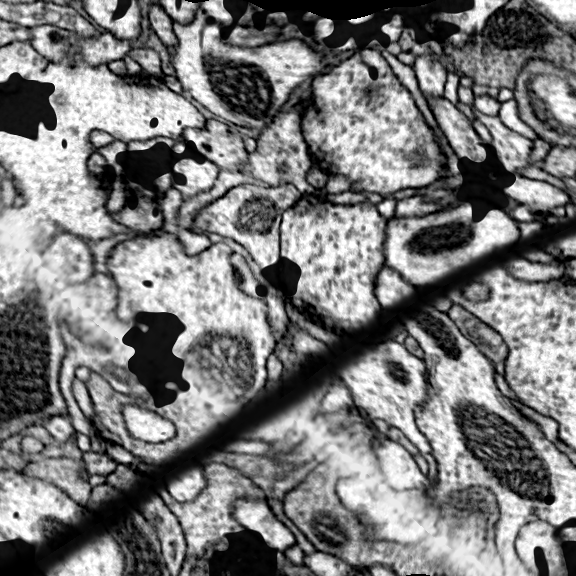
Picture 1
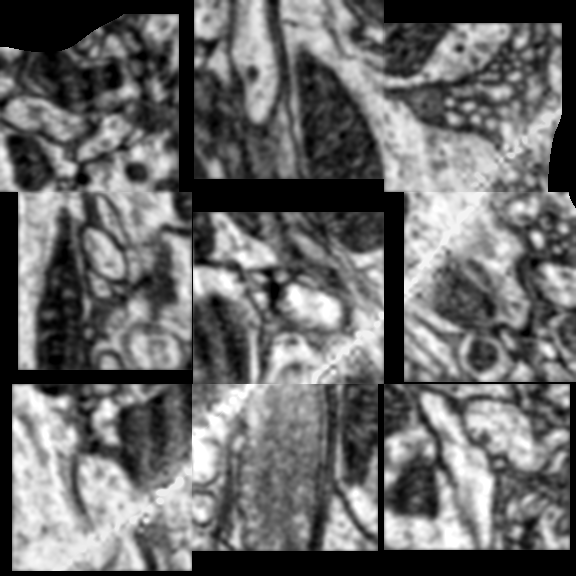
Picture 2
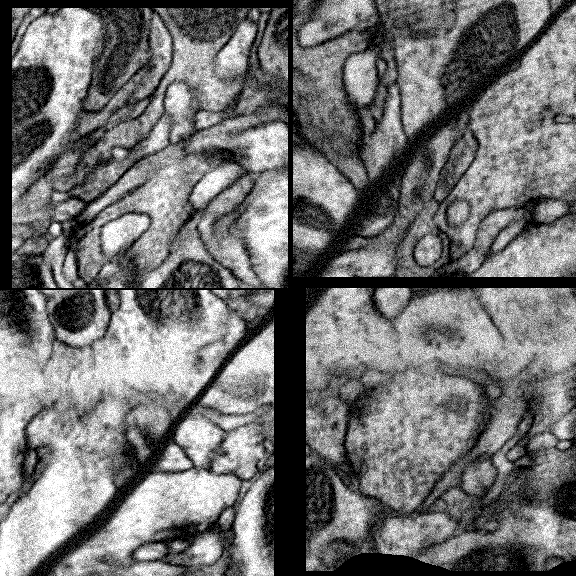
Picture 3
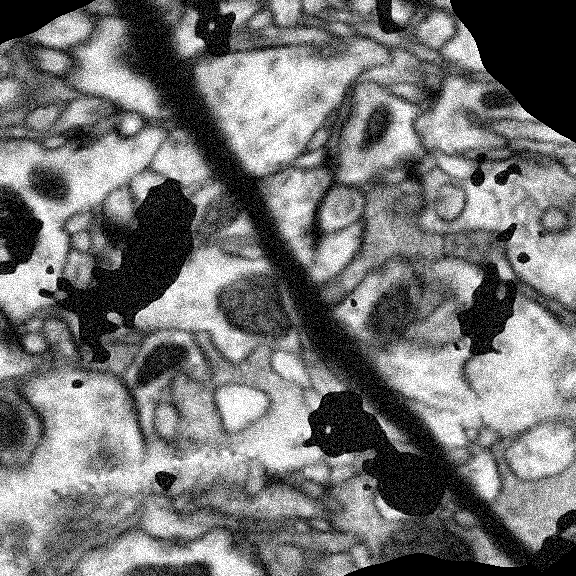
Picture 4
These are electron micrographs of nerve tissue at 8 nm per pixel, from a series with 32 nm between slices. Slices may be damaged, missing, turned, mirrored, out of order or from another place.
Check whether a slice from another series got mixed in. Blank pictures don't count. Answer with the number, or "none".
2

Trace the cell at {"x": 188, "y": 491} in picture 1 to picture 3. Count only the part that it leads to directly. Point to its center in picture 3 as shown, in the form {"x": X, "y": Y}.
{"x": 181, "y": 102}

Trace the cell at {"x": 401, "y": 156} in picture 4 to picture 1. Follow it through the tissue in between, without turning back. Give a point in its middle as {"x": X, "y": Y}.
{"x": 456, "y": 250}

